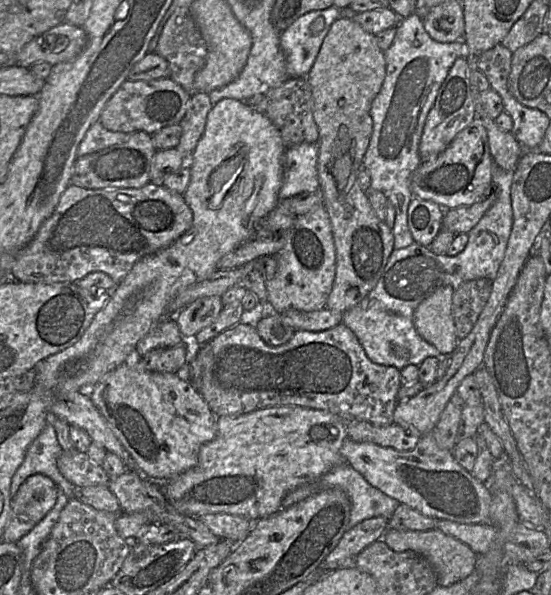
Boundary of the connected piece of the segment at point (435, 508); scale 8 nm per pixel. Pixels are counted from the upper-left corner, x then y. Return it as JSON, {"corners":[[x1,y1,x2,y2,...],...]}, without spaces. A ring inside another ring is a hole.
{"corners":[[433,432,420,435,414,449,397,451,371,442,346,438,340,449,348,465,385,495,427,517,460,524,489,523,492,490,474,478,454,459,453,452,438,447]]}

